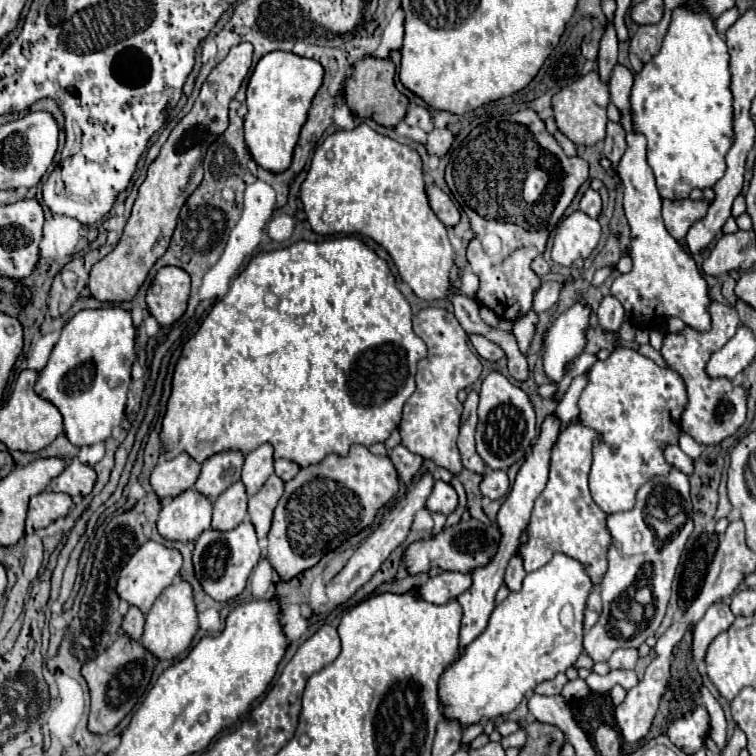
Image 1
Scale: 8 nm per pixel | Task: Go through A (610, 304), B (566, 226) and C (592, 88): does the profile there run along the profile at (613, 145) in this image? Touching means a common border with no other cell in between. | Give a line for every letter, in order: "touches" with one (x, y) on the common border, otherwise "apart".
A: apart
B: apart
C: touches (605, 133)

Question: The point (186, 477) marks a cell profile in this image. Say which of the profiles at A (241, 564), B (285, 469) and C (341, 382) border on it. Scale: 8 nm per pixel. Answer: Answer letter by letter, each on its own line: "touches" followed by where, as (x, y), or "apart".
A: apart
B: apart
C: touches (181, 453)

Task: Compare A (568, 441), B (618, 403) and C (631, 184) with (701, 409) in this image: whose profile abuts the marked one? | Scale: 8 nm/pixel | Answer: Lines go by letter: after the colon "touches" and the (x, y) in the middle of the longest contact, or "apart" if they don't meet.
A: apart
B: touches (685, 392)
C: touches (710, 321)

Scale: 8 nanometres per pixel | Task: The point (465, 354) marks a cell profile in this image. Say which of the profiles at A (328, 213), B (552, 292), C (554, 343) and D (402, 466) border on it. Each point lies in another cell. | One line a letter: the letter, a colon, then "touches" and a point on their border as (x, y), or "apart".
A: touches (459, 322)
B: apart
C: apart
D: touches (411, 451)

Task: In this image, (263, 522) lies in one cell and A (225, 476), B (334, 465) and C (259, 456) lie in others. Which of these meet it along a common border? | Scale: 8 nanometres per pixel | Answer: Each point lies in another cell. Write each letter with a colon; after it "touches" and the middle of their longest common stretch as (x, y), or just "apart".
A: apart
B: touches (274, 510)
C: touches (262, 484)

